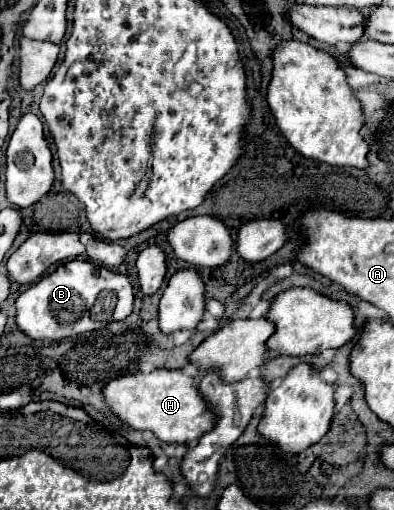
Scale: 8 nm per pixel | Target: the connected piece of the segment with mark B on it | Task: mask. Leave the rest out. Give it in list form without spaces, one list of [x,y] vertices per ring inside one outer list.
[[[74,259],[60,265],[54,273],[42,277],[38,283],[34,283],[16,299],[16,323],[32,339],[58,341],[58,339],[76,337],[88,331],[102,329],[112,321],[124,321],[132,313],[132,307],[134,307],[134,293],[132,293],[132,283],[126,275],[114,273],[92,261]]]

